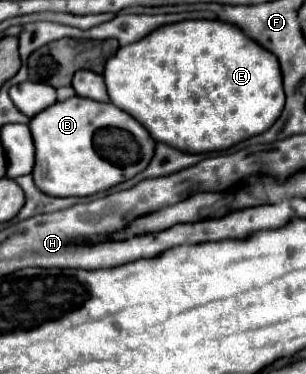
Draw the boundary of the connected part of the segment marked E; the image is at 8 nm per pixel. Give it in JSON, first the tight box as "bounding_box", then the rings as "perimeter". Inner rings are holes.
{"bounding_box":[103,20,285,154],"perimeter":[[[185,20],[159,26],[139,42],[119,48],[105,64],[103,78],[115,106],[133,114],[157,142],[191,154],[227,150],[237,142],[263,134],[279,118],[285,104],[277,56],[261,48],[239,26],[221,20]]]}

